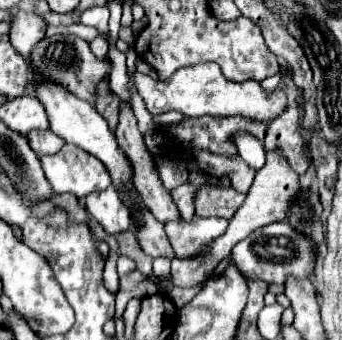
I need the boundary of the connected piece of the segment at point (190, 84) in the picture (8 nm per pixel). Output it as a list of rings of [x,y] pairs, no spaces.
[[[205,62],[197,66],[187,66],[175,70],[169,80],[153,80],[151,76],[137,74],[135,86],[141,98],[147,104],[151,114],[161,114],[169,110],[177,110],[185,116],[243,116],[255,122],[269,124],[273,118],[283,114],[287,108],[287,92],[283,88],[265,92],[257,80],[231,82],[227,80],[215,62]]]

